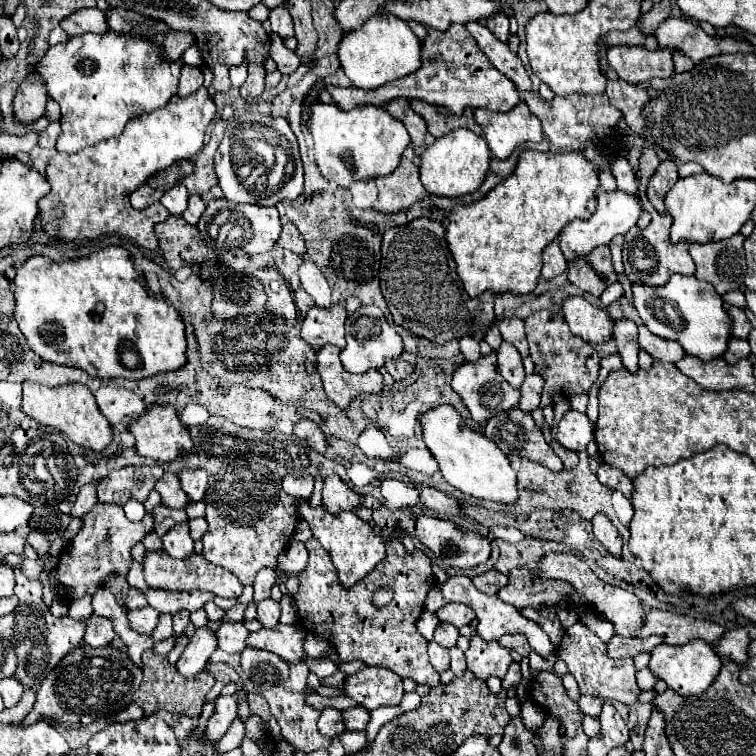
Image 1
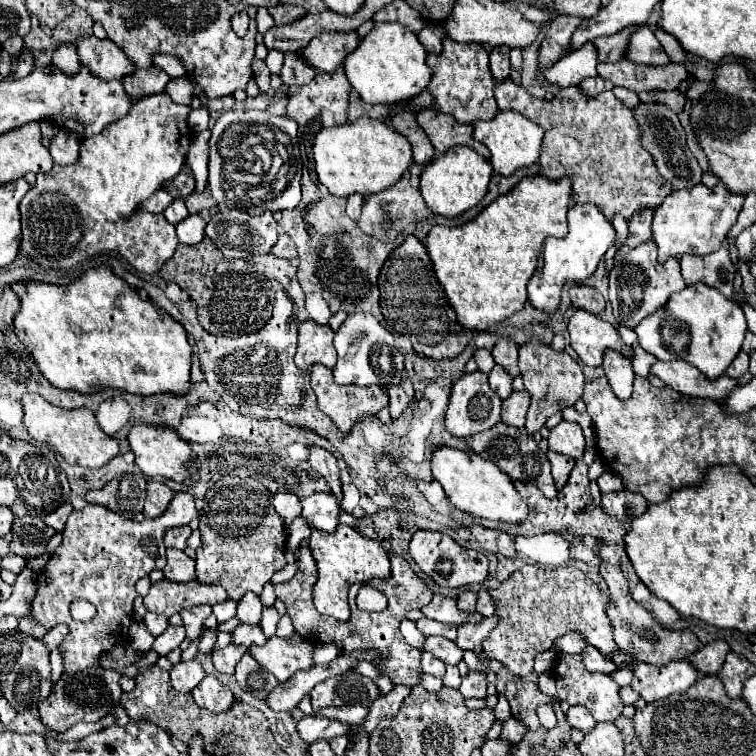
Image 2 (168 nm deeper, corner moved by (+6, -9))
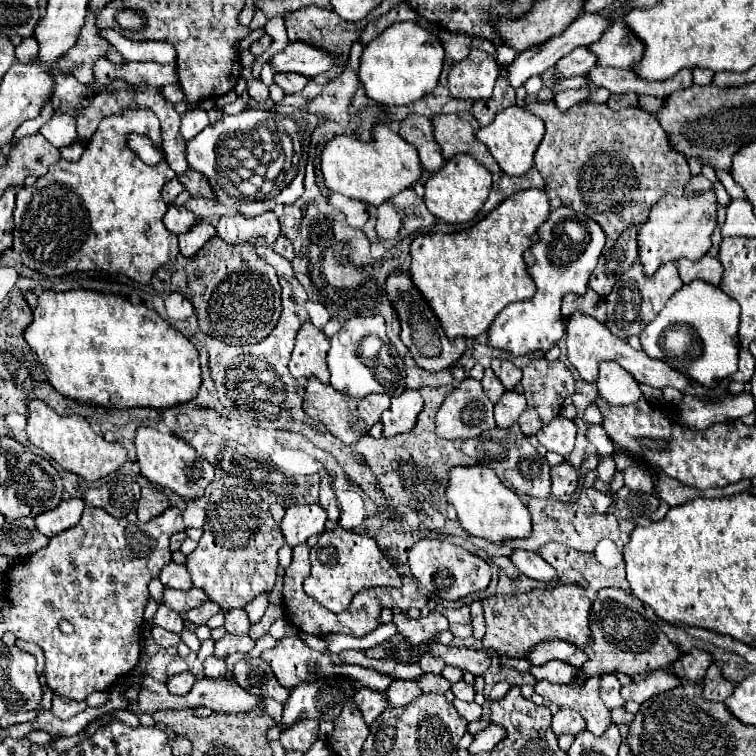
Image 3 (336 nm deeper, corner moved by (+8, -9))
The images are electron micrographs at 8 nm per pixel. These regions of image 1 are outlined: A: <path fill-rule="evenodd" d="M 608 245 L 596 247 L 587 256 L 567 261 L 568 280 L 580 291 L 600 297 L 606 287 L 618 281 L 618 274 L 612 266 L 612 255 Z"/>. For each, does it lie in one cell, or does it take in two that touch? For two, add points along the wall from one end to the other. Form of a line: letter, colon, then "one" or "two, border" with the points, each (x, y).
A: one

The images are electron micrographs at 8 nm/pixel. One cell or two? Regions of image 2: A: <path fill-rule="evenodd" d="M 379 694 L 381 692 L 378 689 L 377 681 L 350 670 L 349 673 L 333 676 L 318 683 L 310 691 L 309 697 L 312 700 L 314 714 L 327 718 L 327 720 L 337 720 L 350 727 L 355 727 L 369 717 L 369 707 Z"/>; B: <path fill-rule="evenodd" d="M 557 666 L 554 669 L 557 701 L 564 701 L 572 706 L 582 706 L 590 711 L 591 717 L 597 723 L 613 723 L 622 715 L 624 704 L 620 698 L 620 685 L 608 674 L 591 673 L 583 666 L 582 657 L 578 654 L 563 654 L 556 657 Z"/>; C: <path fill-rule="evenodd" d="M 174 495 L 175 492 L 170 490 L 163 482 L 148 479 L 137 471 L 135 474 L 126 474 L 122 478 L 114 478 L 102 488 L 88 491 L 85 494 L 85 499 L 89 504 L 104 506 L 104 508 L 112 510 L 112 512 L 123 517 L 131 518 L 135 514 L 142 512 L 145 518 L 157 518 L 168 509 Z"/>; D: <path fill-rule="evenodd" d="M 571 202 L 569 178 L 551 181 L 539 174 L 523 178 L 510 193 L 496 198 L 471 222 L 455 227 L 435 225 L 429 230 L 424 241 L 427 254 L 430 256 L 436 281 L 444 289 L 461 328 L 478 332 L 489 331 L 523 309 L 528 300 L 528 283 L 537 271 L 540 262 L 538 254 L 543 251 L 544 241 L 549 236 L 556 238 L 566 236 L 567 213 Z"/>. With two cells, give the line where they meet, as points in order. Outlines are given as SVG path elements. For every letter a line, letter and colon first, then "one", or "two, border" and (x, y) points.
A: two, border (368, 707), (363, 704), (331, 706), (323, 708), (316, 713)
B: one
C: two, border (148, 479), (146, 481), (146, 495), (142, 511)
D: one

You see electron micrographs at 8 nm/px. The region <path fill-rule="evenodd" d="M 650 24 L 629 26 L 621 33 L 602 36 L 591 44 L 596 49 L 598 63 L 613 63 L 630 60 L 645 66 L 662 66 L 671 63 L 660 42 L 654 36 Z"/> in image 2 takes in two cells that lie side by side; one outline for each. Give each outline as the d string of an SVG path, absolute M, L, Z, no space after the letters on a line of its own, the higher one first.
M650 24L638 27L627 39L625 60L637 62L645 66L662 66L671 63L660 42L654 36L654 28Z
M629 26L629 29L624 29L621 33L594 39L591 44L596 49L598 63L613 63L625 60L627 39L638 27Z

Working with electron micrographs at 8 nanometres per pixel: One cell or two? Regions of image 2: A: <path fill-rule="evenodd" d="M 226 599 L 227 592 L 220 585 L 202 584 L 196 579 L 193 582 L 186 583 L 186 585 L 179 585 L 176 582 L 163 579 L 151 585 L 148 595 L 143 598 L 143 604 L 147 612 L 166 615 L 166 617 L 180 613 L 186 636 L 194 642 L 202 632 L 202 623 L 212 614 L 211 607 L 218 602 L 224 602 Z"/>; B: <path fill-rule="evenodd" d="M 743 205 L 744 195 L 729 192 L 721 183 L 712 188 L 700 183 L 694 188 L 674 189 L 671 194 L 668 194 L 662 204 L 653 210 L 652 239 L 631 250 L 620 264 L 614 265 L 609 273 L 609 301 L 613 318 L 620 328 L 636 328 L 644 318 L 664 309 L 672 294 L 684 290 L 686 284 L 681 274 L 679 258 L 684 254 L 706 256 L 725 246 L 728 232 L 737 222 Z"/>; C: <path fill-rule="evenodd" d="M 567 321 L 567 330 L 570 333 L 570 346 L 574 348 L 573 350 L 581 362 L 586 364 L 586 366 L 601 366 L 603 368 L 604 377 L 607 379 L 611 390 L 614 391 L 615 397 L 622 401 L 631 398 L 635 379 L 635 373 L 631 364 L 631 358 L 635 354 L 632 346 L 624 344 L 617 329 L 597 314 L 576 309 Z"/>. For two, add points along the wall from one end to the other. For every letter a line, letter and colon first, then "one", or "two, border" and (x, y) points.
A: two, border (210, 607), (206, 604), (198, 604), (185, 607), (180, 613)
B: two, border (652, 239), (657, 248), (656, 258), (660, 263), (671, 256), (678, 259)
C: two, border (630, 360), (619, 352), (608, 349), (602, 356), (601, 365)

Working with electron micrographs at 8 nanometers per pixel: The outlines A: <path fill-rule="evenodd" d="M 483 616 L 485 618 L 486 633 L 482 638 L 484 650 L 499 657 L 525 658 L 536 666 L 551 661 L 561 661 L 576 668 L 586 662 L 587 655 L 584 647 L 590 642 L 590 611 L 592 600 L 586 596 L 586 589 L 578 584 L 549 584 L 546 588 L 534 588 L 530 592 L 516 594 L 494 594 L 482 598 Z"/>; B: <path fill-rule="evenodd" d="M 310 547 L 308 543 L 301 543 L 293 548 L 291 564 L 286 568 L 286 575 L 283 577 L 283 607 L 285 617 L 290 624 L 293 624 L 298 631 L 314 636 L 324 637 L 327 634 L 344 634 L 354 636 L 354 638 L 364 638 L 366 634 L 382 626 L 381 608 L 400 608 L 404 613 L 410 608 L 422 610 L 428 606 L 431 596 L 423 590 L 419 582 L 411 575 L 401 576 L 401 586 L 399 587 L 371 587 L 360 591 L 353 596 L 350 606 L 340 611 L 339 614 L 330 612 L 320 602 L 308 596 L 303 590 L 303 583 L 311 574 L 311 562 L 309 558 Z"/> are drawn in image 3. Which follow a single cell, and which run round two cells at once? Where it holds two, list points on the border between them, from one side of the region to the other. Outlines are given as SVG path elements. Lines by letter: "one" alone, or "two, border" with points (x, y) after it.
A: two, border (583, 649), (564, 639), (555, 638), (541, 641), (527, 656)
B: one

